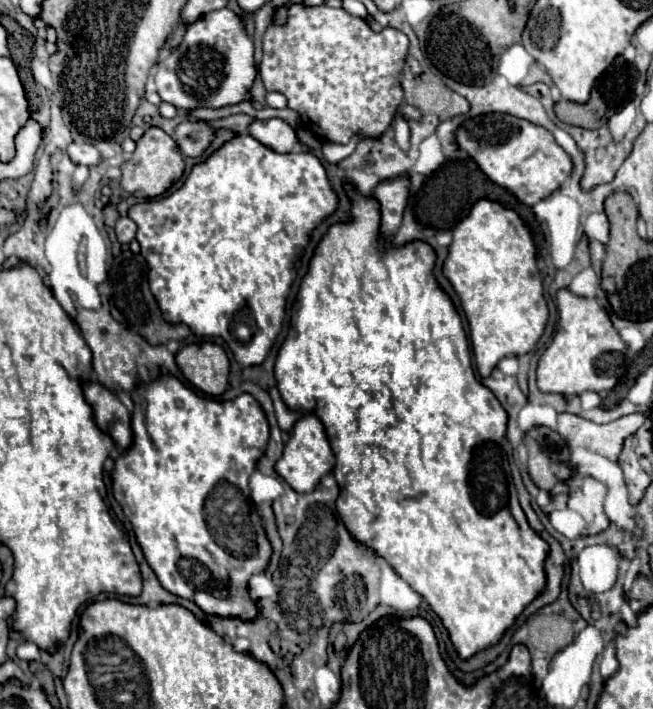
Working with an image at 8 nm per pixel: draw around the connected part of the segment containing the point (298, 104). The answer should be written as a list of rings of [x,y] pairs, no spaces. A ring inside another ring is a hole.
[[[294,2],[288,6],[286,24],[266,30],[260,78],[266,90],[282,92],[288,98],[288,108],[296,110],[302,124],[322,140],[346,144],[358,132],[380,136],[402,102],[398,78],[404,68],[408,38],[394,28],[374,32],[362,18],[350,16],[346,10],[344,28],[340,28],[338,18],[320,14],[322,8],[330,6]]]

